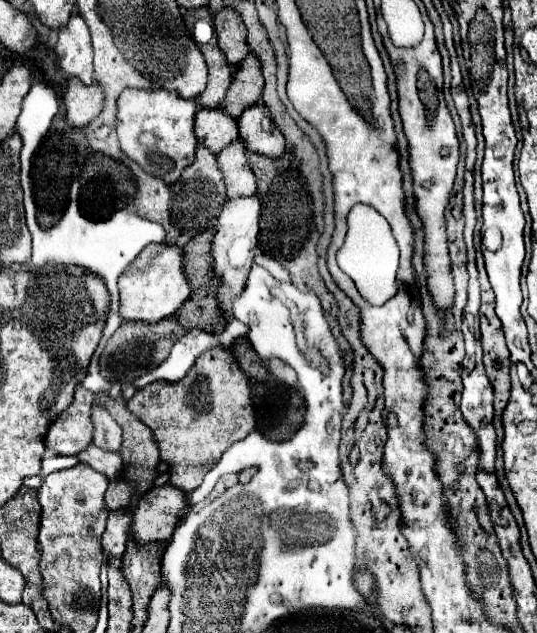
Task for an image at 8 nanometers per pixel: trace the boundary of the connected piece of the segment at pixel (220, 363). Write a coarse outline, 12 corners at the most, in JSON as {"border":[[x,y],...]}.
{"border":[[227,347],[127,401],[189,493],[255,429]]}

